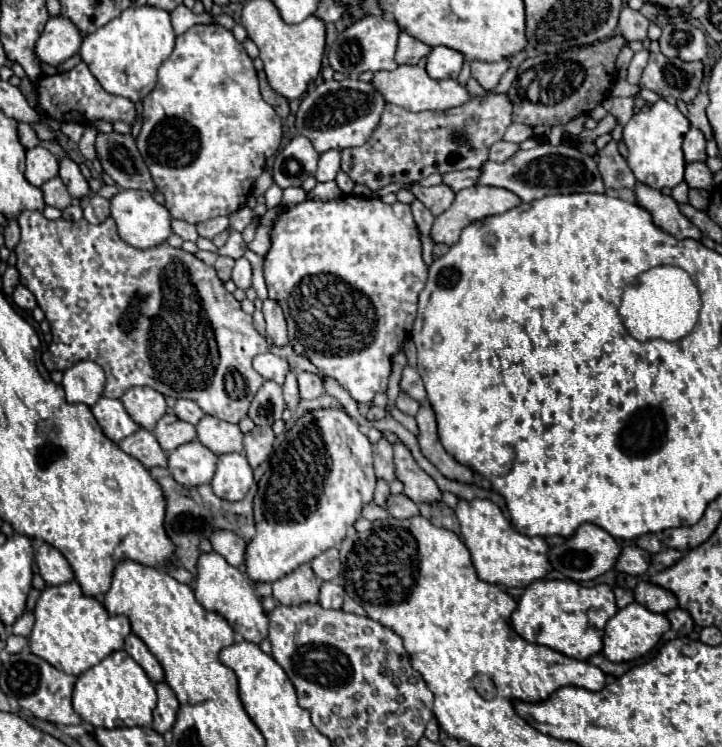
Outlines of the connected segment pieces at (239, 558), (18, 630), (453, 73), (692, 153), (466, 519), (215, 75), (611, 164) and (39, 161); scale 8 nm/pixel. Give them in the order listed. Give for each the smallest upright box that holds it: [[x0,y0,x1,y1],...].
[[210,529,246,567],[12,613,34,637],[426,47,464,79],[682,127,706,163],[456,499,552,587],[136,25,282,225],[598,141,636,191],[26,147,58,187]]

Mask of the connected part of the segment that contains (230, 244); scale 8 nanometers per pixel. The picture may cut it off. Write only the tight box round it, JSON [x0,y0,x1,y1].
[218,231,246,259]

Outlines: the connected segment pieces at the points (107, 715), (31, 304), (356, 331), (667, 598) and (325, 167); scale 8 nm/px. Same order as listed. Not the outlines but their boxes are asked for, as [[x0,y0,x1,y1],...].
[[74,651,156,729],[12,285,36,309],[264,195,428,403],[634,581,678,613],[314,149,340,181]]

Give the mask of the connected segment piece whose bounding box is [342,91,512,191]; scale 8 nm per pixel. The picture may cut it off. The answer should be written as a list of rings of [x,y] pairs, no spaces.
[[[490,91],[464,105],[446,111],[412,113],[398,105],[386,105],[372,137],[360,147],[342,151],[342,171],[360,185],[376,191],[388,183],[412,183],[432,173],[448,173],[480,167],[488,159],[488,149],[500,141],[512,123],[512,103],[508,95]]]

